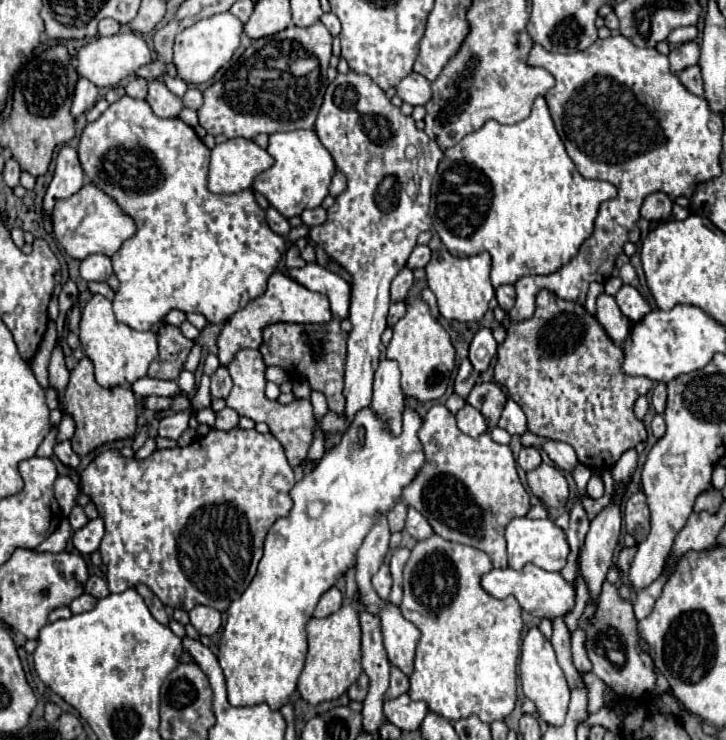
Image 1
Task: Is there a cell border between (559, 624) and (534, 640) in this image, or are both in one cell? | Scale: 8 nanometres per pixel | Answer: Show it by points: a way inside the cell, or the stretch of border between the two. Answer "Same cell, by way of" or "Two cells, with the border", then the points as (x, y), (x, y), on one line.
Two cells, with the border (550, 639), (557, 656), (557, 661), (571, 689)

